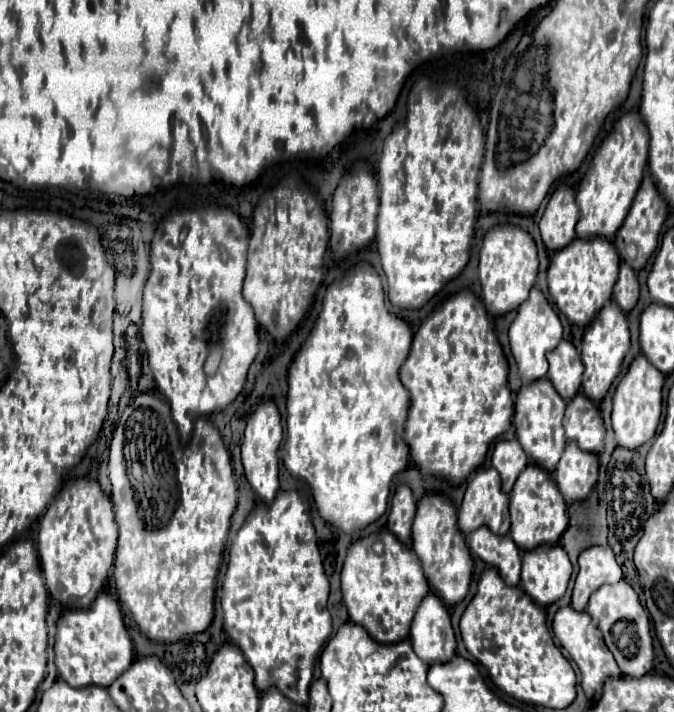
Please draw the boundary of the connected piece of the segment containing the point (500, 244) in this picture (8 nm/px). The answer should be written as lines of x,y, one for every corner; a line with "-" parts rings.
495,225
485,233
481,259
479,259
479,279
483,285
483,303
493,315
505,315
529,297
529,289
535,285
537,277
537,247
533,237
519,225

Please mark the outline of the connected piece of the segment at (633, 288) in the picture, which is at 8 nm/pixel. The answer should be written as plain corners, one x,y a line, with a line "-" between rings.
621,261
619,265
619,277
613,287
613,299
623,311
631,311
633,305
639,299
639,283
637,283
637,273
633,267
627,265
627,261

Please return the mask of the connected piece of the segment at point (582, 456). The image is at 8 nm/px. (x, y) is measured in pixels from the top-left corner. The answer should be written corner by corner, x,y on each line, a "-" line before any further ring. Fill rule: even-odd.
567,443
563,457
553,473
559,491
567,501
585,499
599,475
599,461
595,453
581,451
577,443

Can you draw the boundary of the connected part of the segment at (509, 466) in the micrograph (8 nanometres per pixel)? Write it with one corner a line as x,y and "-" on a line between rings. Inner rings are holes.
511,439
511,441
497,441
495,443
491,463
501,475
503,491
509,493
513,489
517,475
527,467
529,459
527,459
523,447
517,443
517,439

